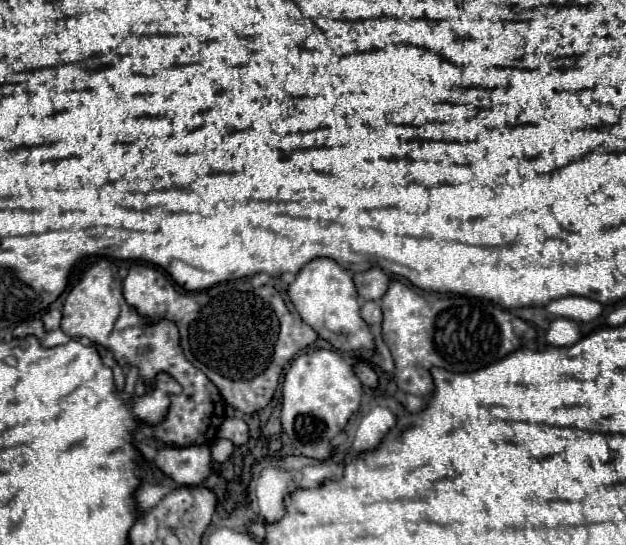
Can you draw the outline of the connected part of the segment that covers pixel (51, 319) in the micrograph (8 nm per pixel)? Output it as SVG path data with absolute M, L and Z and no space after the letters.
M48 310L48 312L44 312L44 316L42 316L42 322L44 322L44 328L46 330L56 330L56 328L60 328L60 318L62 318L62 314L60 314L60 310Z

